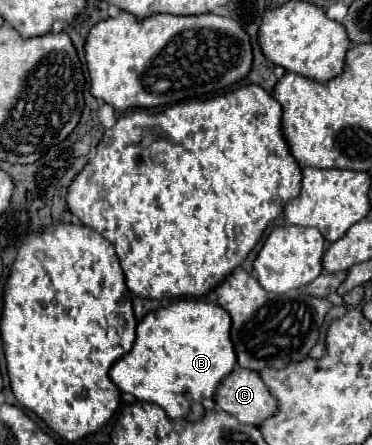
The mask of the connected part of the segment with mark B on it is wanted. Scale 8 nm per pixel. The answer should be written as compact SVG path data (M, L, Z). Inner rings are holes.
M181 299L151 311L137 325L135 349L111 367L113 383L121 391L135 395L137 401L159 405L169 419L183 419L193 403L215 399L223 379L237 367L229 329L229 313L217 303L203 299Z

